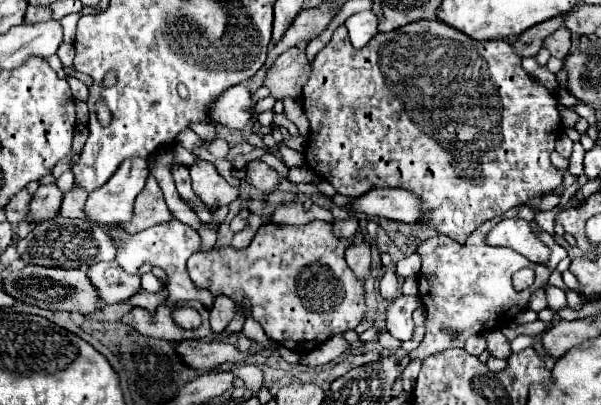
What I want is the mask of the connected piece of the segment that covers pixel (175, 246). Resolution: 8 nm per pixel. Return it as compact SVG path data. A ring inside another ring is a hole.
M171 220L167 224L159 224L159 226L153 226L149 230L143 230L139 234L127 234L119 228L115 228L117 234L121 236L121 244L117 244L117 256L115 256L115 262L127 272L127 274L135 274L137 268L143 264L143 262L151 262L153 266L159 266L167 272L169 276L169 282L167 282L167 300L169 304L175 304L175 302L181 302L181 300L197 300L201 302L205 308L211 308L213 306L213 296L209 296L207 290L201 290L197 288L189 274L187 274L187 258L195 252L199 252L201 248L201 238L197 234L197 230L193 230L191 226L179 222L179 220Z

